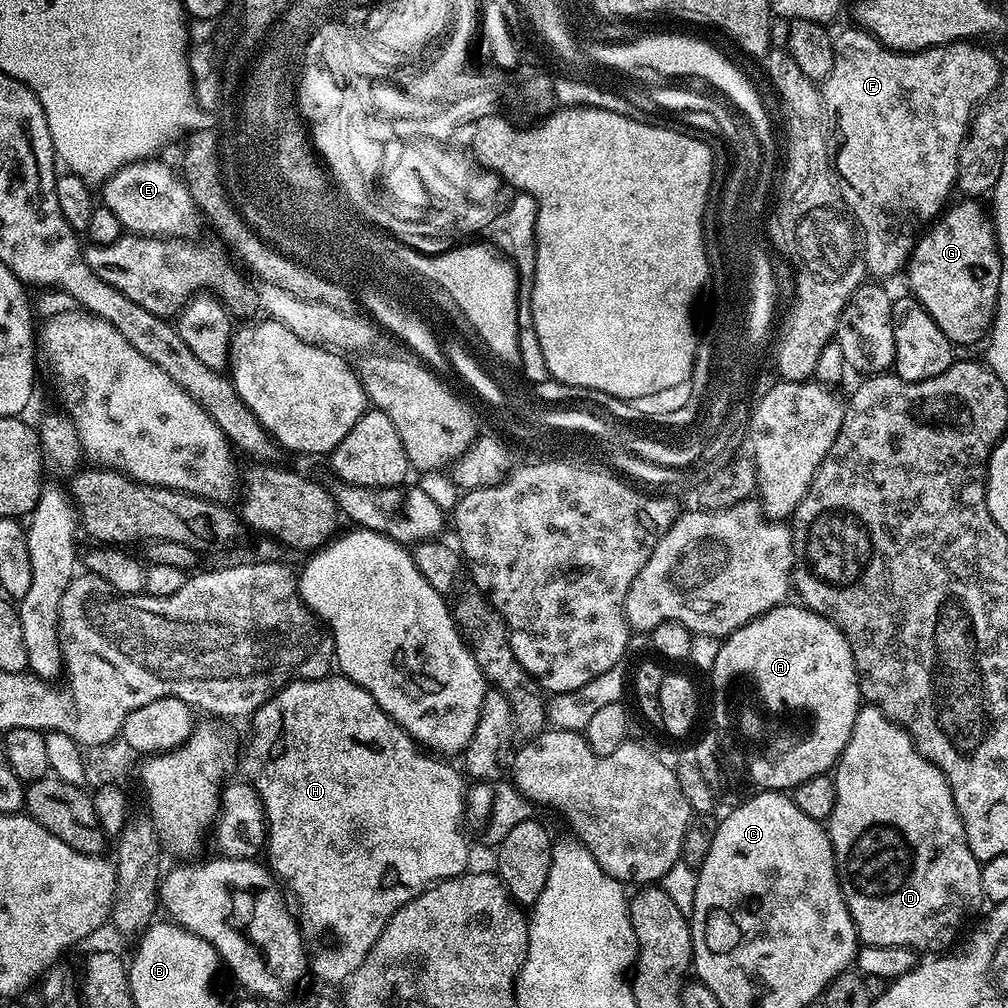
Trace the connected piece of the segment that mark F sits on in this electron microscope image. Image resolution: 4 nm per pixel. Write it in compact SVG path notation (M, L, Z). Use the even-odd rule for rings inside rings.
M851 26L845 32L835 33L834 39L832 41L832 65L830 66L830 72L828 77L822 82L822 100L829 109L832 108L837 112L836 124L840 127L840 149L834 152L834 171L840 182L844 183L847 189L848 205L846 206L847 211L850 213L851 219L854 221L855 227L858 229L858 240L862 245L862 268L865 268L869 272L869 277L872 278L884 278L880 276L892 276L896 271L903 269L905 267L906 261L909 256L912 254L912 248L916 244L918 239L918 231L916 232L916 227L920 224L920 219L929 212L932 215L932 218L939 217L942 212L942 207L940 208L940 200L944 199L948 190L953 188L954 183L957 181L958 173L956 171L956 162L958 160L958 154L960 153L960 147L964 141L966 135L966 129L971 125L972 117L974 115L974 110L979 108L981 100L984 100L990 93L994 90L994 86L998 81L1000 81L1000 73L1002 71L1002 65L991 56L984 48L979 48L979 43L976 42L953 42L951 44L945 44L939 48L924 48L920 52L894 52L890 48L883 47L881 44L876 41L875 36L871 36L869 32L865 32L863 28L859 26Z

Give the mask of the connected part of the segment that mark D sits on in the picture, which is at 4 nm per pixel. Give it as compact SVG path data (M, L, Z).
M865 703L854 718L850 742L846 742L836 761L834 779L836 801L826 827L836 859L836 877L857 937L864 944L906 946L917 954L936 954L947 949L976 900L981 899L981 861L974 858L966 842L944 775L916 749L901 724L882 714L880 708Z

